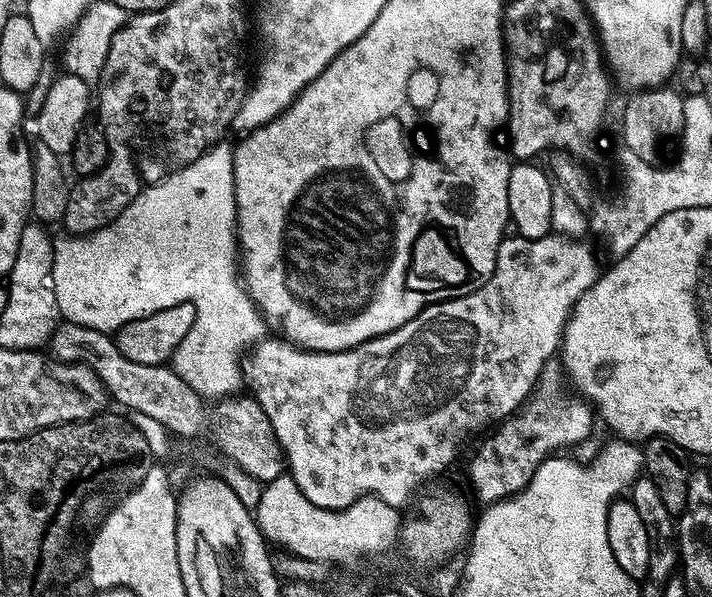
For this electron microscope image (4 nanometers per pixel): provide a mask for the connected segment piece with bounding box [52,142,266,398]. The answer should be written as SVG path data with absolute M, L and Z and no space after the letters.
M228 142L216 144L213 148L203 152L190 166L170 174L168 179L159 180L157 184L145 187L122 210L122 214L116 217L111 224L96 232L87 234L63 234L57 235L54 240L54 266L52 267L52 277L54 278L54 298L58 298L58 308L61 317L69 324L86 326L99 332L109 334L115 333L126 322L134 322L138 318L146 318L158 310L166 310L170 306L178 306L182 302L190 302L196 308L194 326L190 326L190 334L182 338L182 342L176 348L176 353L172 355L170 367L173 372L177 372L182 379L191 386L202 398L208 396L220 396L228 398L241 391L246 380L246 372L242 367L242 357L265 335L266 325L264 317L256 309L256 304L247 294L247 291L238 279L238 241L236 239L236 195L234 194L234 174L232 173L232 153L233 145Z

